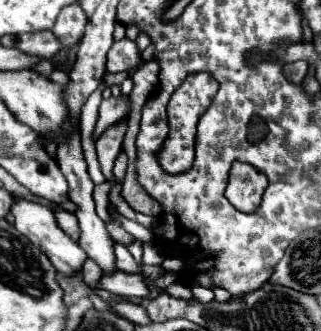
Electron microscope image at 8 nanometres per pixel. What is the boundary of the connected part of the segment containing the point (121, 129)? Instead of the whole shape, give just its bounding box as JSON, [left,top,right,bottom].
[96,122,126,182]

